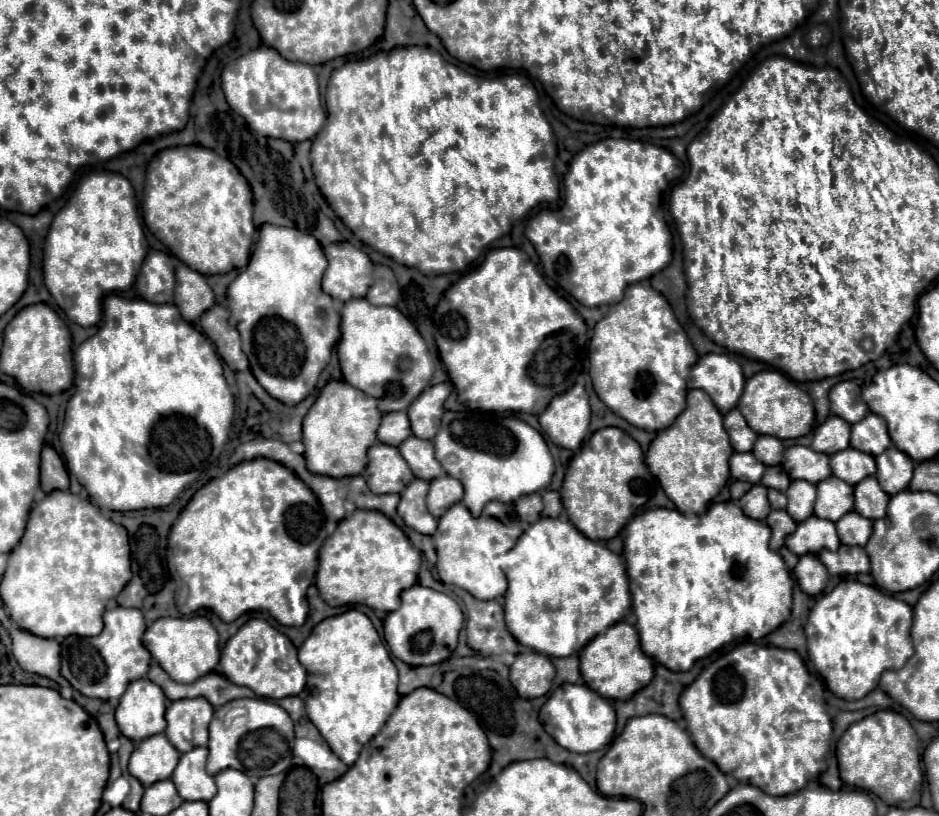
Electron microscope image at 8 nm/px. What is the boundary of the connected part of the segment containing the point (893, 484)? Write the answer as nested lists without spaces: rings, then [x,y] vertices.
[[[892,445],[888,451],[884,451],[884,455],[876,457],[876,465],[876,479],[888,495],[896,495],[908,487],[914,471],[914,461],[904,451]]]

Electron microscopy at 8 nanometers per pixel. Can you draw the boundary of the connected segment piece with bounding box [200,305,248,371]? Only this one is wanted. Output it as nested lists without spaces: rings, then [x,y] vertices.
[[[214,305],[200,317],[202,331],[214,341],[220,357],[232,371],[246,371],[248,359],[240,345],[238,331],[228,323],[230,311],[224,305]]]

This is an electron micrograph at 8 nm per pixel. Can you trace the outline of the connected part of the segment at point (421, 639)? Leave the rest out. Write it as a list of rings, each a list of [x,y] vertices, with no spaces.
[[[418,583],[402,591],[400,599],[402,605],[384,619],[384,637],[394,657],[414,667],[434,665],[448,659],[457,647],[458,635],[464,623],[460,605],[452,597]]]

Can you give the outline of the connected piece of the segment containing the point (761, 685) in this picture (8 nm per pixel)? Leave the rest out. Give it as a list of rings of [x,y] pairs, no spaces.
[[[744,641],[730,653],[720,655],[682,691],[680,709],[688,723],[690,737],[704,757],[714,761],[720,771],[756,785],[768,795],[796,793],[806,787],[810,779],[818,778],[826,771],[822,770],[826,755],[837,743],[833,740],[834,717],[829,715],[818,685],[812,685],[812,675],[804,661],[796,651],[774,645]]]

